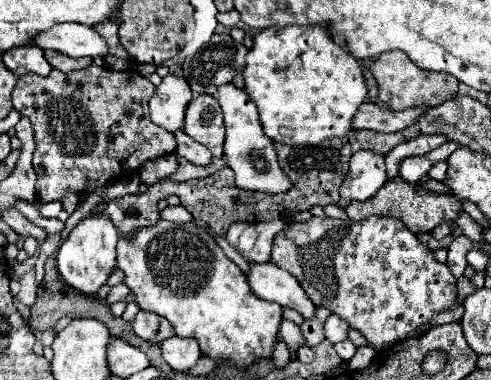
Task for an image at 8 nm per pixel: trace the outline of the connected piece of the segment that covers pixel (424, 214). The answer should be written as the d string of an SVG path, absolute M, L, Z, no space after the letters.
M391 178L385 182L385 186L381 186L381 190L377 190L377 194L365 202L349 202L349 206L345 206L343 210L349 218L353 220L363 220L371 214L385 214L385 216L395 216L399 220L405 222L405 226L409 230L413 230L415 234L421 232L431 232L437 224L447 222L447 220L455 220L455 216L461 212L461 202L455 196L439 196L419 184L409 184L403 178Z

